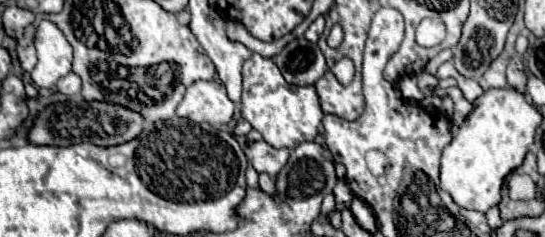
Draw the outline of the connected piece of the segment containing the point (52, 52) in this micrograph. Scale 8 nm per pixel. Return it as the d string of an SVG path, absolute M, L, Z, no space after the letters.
M50 20L38 24L34 46L38 52L38 64L30 72L32 82L40 88L54 88L56 82L72 70L72 46L64 32Z

